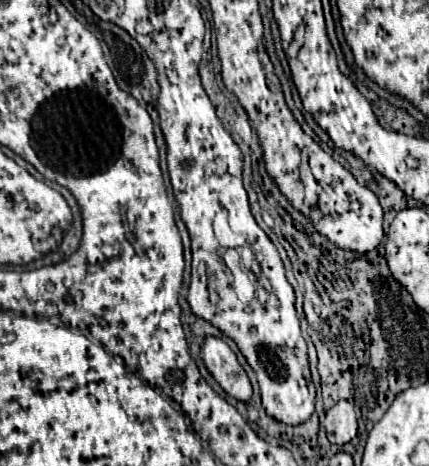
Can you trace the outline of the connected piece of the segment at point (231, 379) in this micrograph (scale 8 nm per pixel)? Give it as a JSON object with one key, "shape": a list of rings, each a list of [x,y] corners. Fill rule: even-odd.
{"shape":[[[206,337],[202,345],[202,361],[220,387],[236,401],[250,401],[252,385],[236,359],[236,353],[218,337]]]}

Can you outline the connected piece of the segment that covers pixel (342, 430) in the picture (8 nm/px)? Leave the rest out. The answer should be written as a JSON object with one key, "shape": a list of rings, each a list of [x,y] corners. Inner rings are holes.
{"shape":[[[338,401],[332,409],[326,411],[324,427],[326,427],[330,443],[338,447],[346,445],[352,437],[356,437],[356,431],[358,431],[354,405],[348,401]]]}

